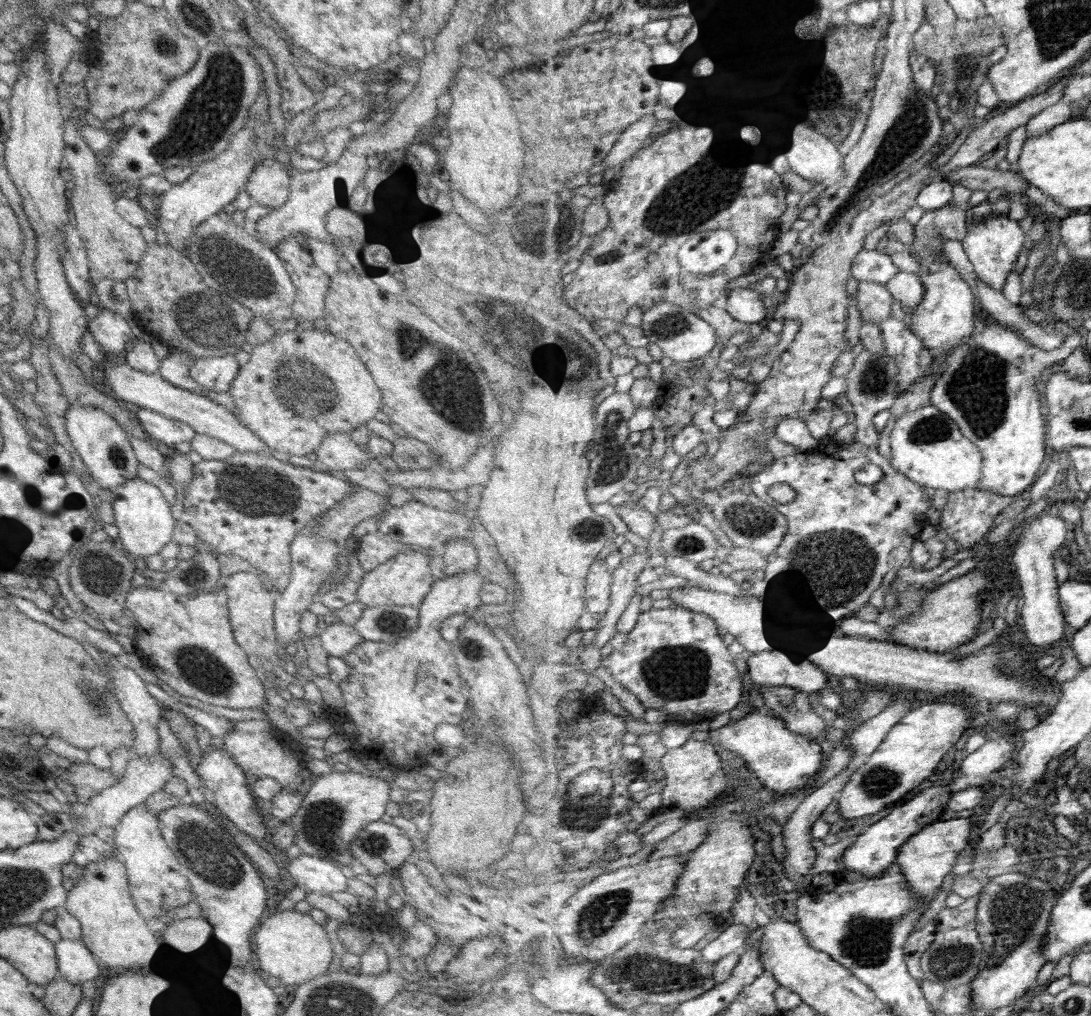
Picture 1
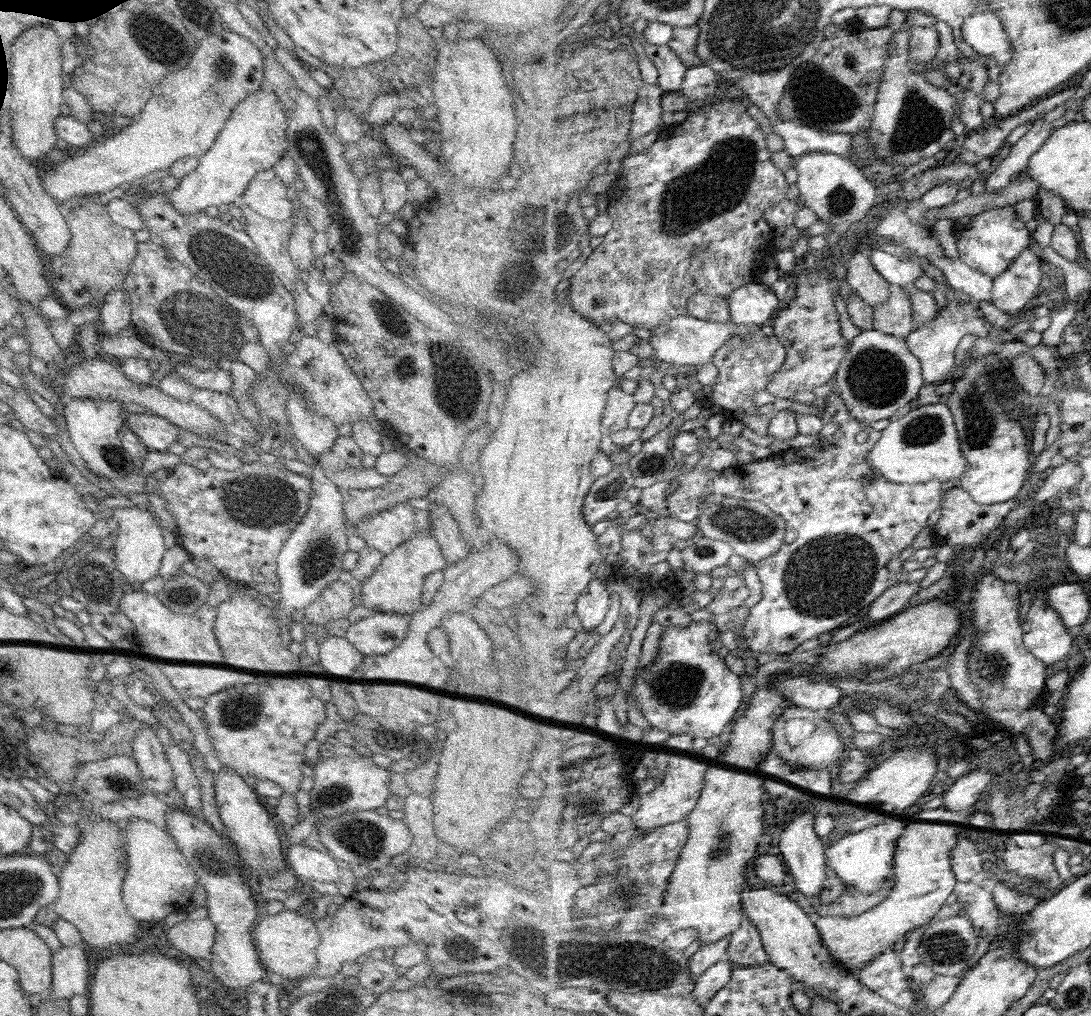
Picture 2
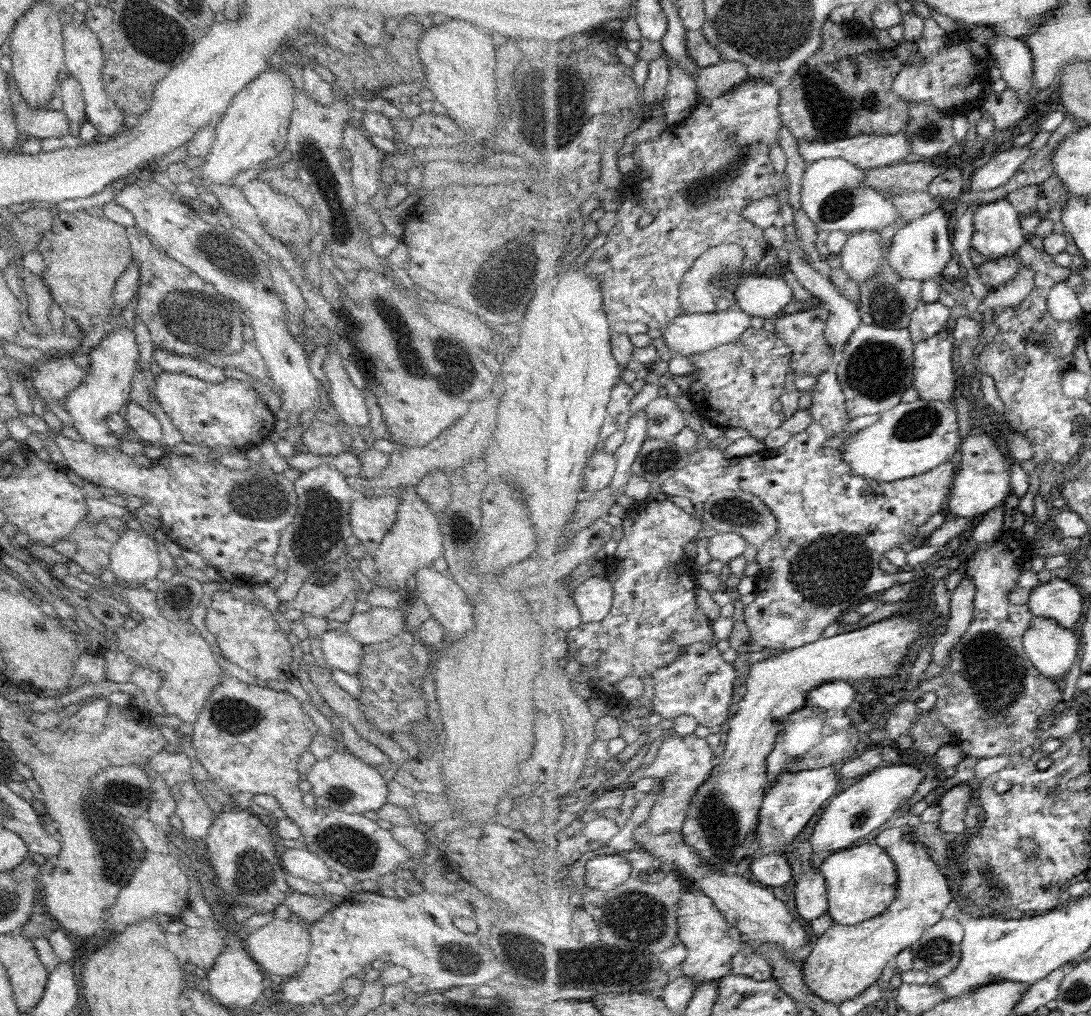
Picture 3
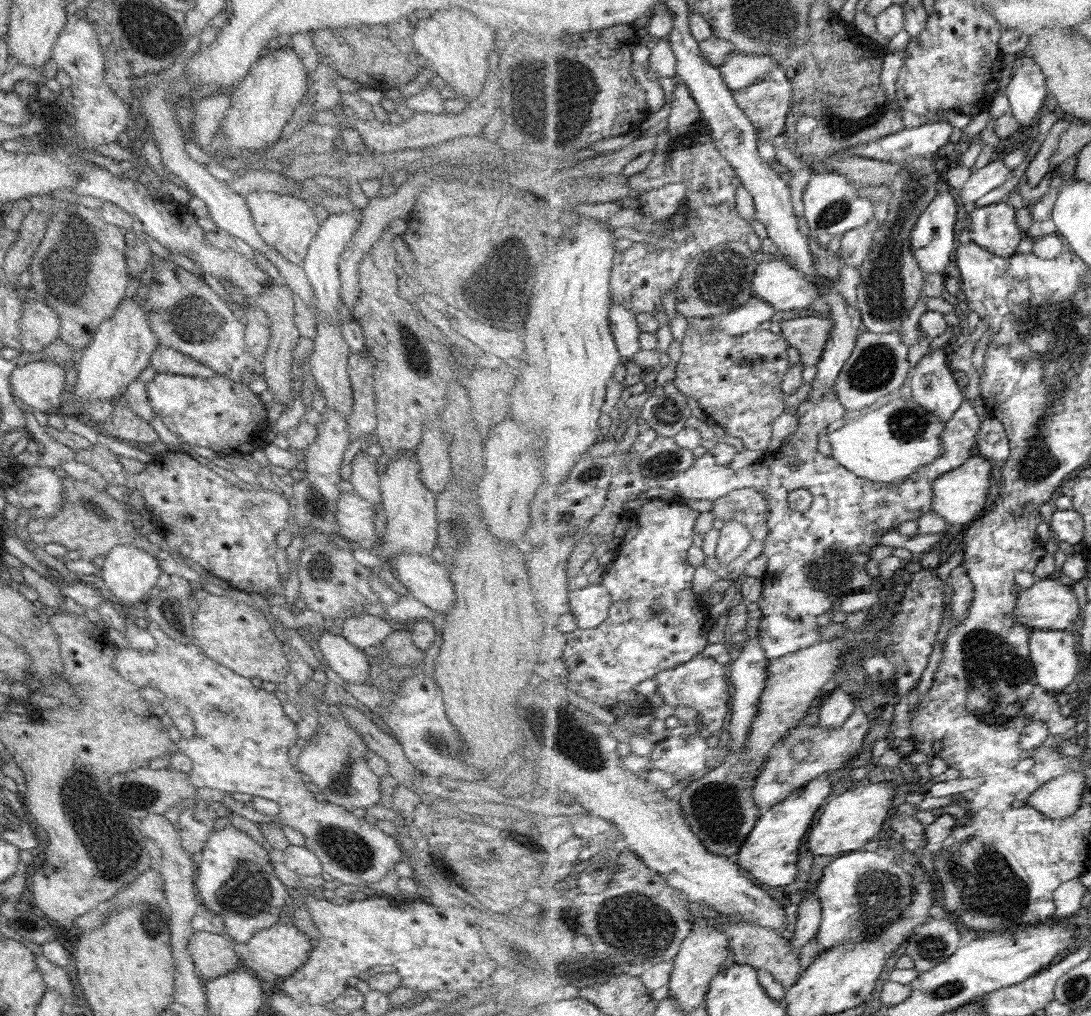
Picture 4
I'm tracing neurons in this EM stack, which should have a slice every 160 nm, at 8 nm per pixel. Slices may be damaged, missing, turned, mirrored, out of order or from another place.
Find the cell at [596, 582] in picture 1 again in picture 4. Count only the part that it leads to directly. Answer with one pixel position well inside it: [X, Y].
[592, 606]

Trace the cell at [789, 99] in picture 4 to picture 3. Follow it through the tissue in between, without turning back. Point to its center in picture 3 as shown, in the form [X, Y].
[695, 183]

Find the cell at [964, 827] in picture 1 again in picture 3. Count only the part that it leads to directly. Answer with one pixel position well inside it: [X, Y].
[844, 963]

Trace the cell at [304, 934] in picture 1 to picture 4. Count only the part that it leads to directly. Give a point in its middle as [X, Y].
[279, 950]

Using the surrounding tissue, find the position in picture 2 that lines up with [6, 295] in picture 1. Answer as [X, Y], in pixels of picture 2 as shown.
[5, 299]

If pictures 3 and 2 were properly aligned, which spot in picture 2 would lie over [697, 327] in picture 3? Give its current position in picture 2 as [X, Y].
[696, 330]

